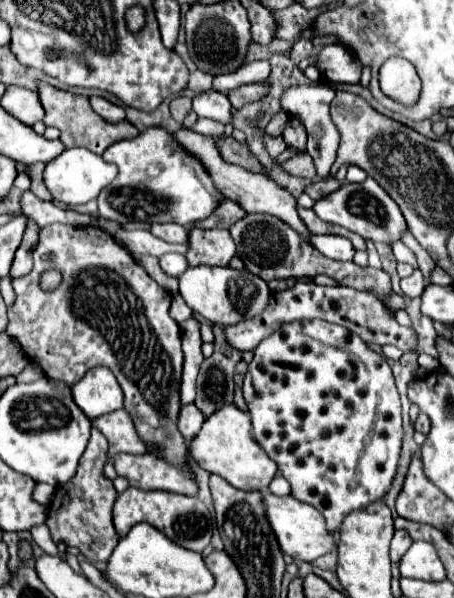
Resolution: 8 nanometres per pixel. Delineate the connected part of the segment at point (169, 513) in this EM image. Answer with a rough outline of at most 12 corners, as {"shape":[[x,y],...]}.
{"shape":[[127,488],[113,508],[121,538],[147,522],[195,552],[211,540],[197,496]]}

